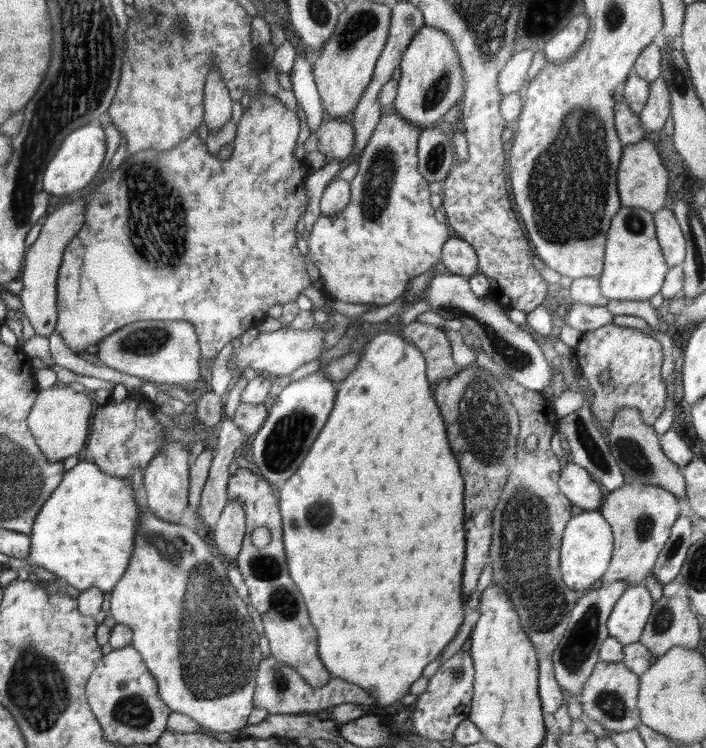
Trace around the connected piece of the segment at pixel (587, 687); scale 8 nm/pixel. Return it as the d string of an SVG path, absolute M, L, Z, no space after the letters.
M599 660L585 682L578 699L582 704L584 716L594 719L597 723L602 723L609 731L628 732L636 729L641 722L637 708L638 693L639 676L628 670L623 662Z

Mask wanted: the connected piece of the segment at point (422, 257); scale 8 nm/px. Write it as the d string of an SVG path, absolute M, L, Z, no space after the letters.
M396 111L392 114L382 115L374 133L370 137L369 143L364 148L361 156L356 160L358 164L358 172L354 179L350 182L351 197L350 202L343 208L340 214L326 216L320 214L320 218L316 221L312 228L312 233L308 238L309 257L306 259L308 263L314 264L320 272L320 277L323 280L322 293L324 296L335 296L342 302L350 304L378 304L379 306L388 305L391 302L395 303L399 296L405 295L409 289L409 284L414 277L428 272L440 260L444 243L449 239L451 230L446 224L441 224L434 216L435 209L430 205L430 191L428 182L418 170L418 141L422 132L420 127L412 125L406 121L404 117L400 117L400 113Z

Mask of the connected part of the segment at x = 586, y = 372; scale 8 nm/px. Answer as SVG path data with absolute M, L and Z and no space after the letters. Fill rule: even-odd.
M610 323L610 324L607 324L606 326L602 326L600 328L597 328L596 330L592 330L592 331L588 331L588 332L585 332L582 334L582 336L579 338L579 341L577 343L577 346L575 346L575 351L573 352L574 356L578 359L578 365L579 367L582 369L582 372L581 374L588 379L588 382L589 382L589 385L590 385L590 388L592 389L591 392L593 392L593 396L594 398L591 399L591 413L593 414L593 418L596 420L596 423L598 424L598 426L600 428L605 428L607 429L607 434L608 434L608 429L612 426L612 421L615 419L615 416L616 416L616 412L618 412L621 408L623 408L624 406L628 407L628 408L637 408L639 411L640 411L640 414L641 414L641 417L642 417L642 420L644 421L644 424L648 424L648 425L653 425L654 422L656 422L656 419L658 418L658 416L660 416L660 414L662 414L662 411L664 410L664 406L666 406L666 380L664 381L660 375L660 372L661 372L661 367L662 367L662 361L663 361L663 357L662 357L662 344L654 339L653 337L650 337L649 334L647 333L644 333L643 331L641 331L640 329L635 329L635 328L631 328L631 327L622 327L622 326L619 326L619 325L614 325L614 323ZM605 370L608 370L608 372L610 373L610 383L608 383L608 385L602 385L602 383L600 383L599 381L599 376L600 374L602 374Z

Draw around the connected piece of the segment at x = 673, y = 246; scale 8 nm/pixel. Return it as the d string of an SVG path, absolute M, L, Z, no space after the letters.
M662 207L654 214L654 230L669 268L681 265L685 259L685 238L674 213Z

